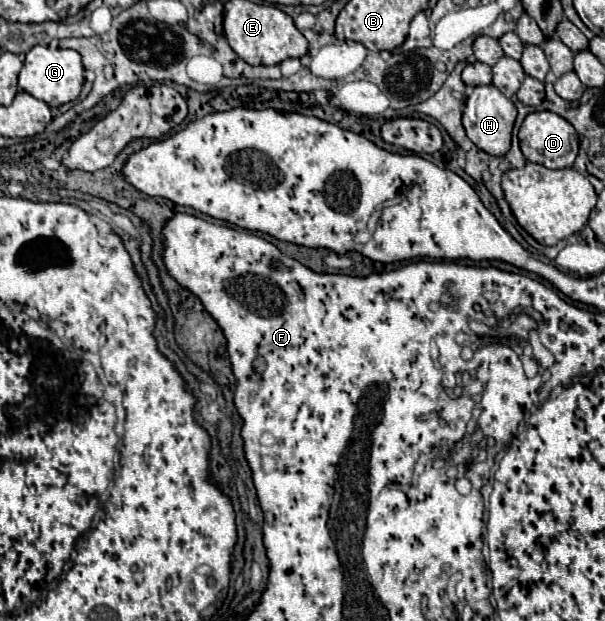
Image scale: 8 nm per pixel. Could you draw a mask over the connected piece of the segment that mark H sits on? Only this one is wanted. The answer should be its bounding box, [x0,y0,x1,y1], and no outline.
[464,86,516,156]

